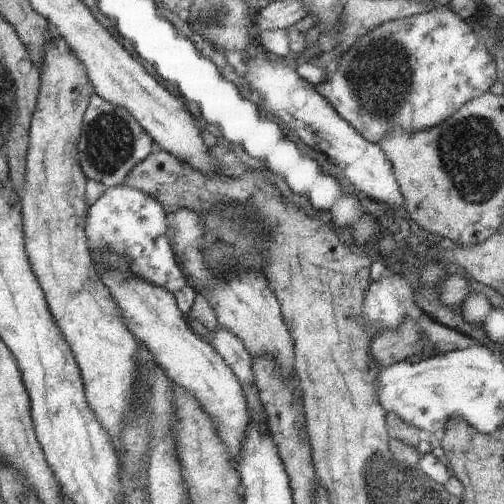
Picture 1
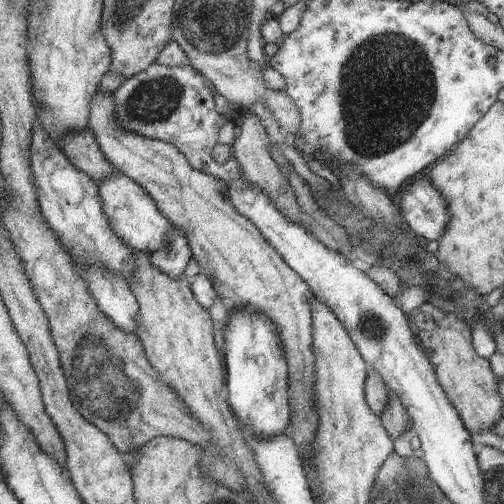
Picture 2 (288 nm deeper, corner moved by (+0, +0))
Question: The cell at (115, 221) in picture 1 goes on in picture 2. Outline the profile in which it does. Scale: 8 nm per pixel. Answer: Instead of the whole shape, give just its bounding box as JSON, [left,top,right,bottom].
[147,228,193,280]

